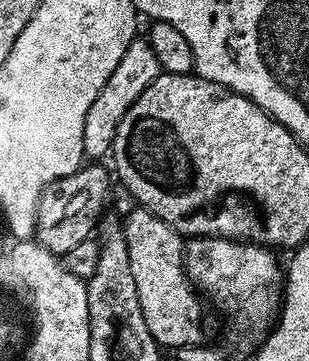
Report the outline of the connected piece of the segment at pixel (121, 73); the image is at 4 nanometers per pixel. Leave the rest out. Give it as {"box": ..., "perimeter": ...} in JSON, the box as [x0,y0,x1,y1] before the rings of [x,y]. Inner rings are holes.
{"box":[82,38,161,162],"perimeter":[[[135,38],[125,50],[117,68],[109,75],[108,81],[102,86],[97,98],[89,107],[85,115],[84,138],[82,147],[84,157],[91,162],[102,161],[110,153],[113,146],[113,138],[117,134],[117,126],[121,126],[121,118],[125,118],[125,110],[141,98],[141,93],[148,88],[149,82],[158,78],[161,69],[157,62],[157,54],[153,54],[151,45],[146,39]]]}

